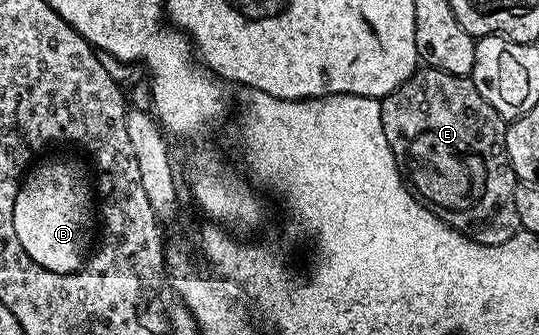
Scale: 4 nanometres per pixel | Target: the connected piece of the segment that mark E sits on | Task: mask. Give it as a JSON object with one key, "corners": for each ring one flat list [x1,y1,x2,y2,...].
{"corners":[[422,66,402,87,395,89,381,100,381,120,383,121,383,133,387,133,387,145,391,145,391,153,397,158,397,166,401,168,404,178,411,184,412,190,416,192,421,202,429,206,447,226,454,227,456,231,461,231,471,241,483,245,499,245,519,230,521,225,519,213,515,213,515,189,519,180,517,174,513,172,513,166,507,157,505,148,507,123,502,115,485,100,483,93,479,93,479,89,475,89,472,78,452,75,434,67]]}

